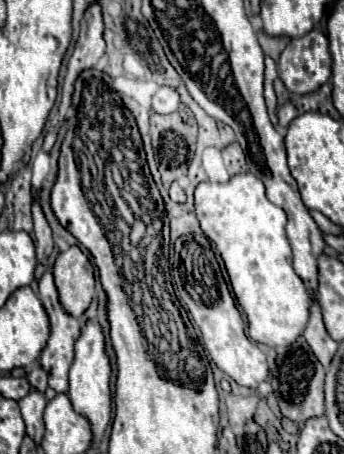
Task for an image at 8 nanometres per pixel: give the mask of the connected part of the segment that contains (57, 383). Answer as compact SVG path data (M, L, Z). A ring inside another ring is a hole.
M50 269L40 279L40 301L48 313L48 319L50 319L50 337L48 337L46 347L40 353L40 363L48 371L48 387L52 387L56 393L66 393L68 391L68 371L74 361L74 345L76 345L82 329L80 329L80 323L76 317L62 311Z

